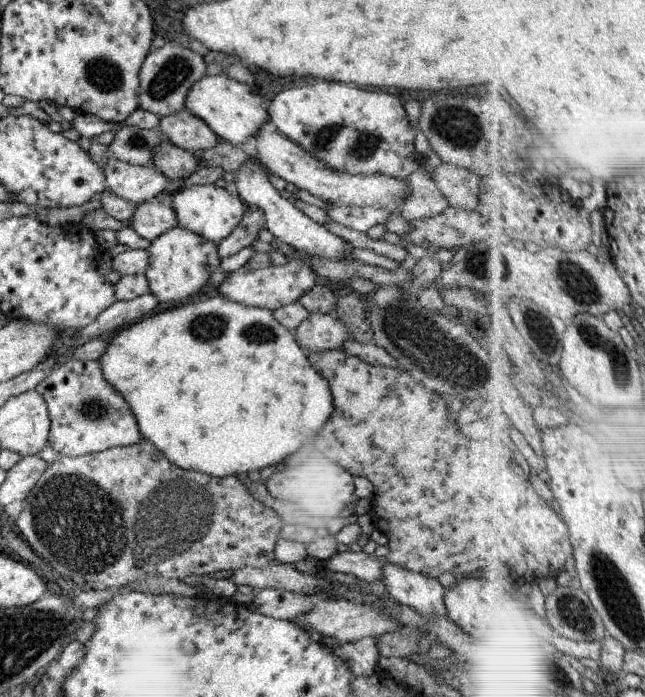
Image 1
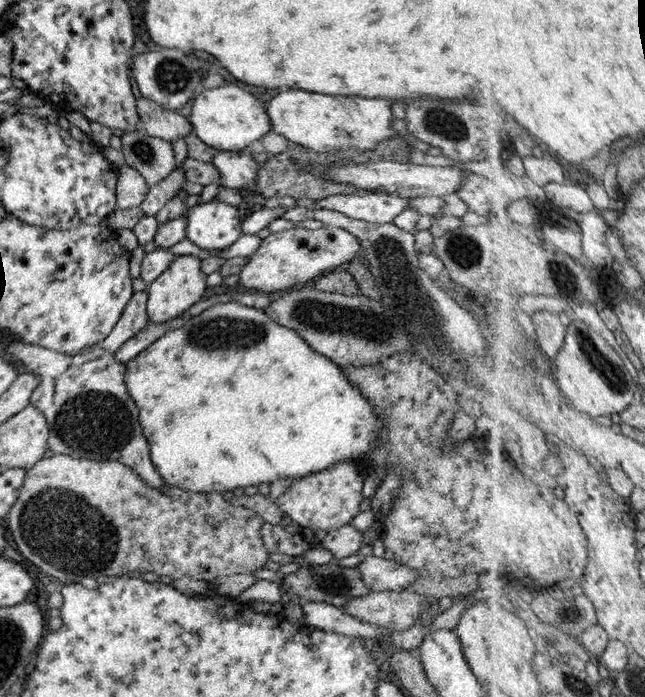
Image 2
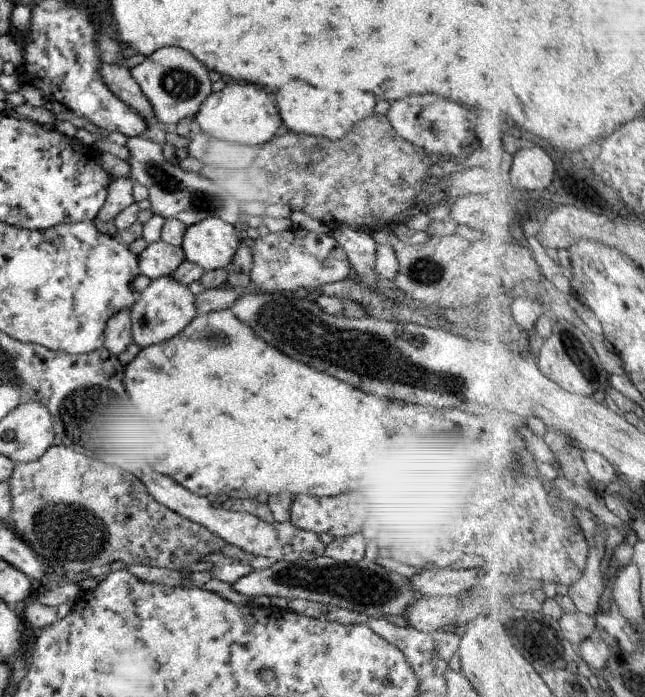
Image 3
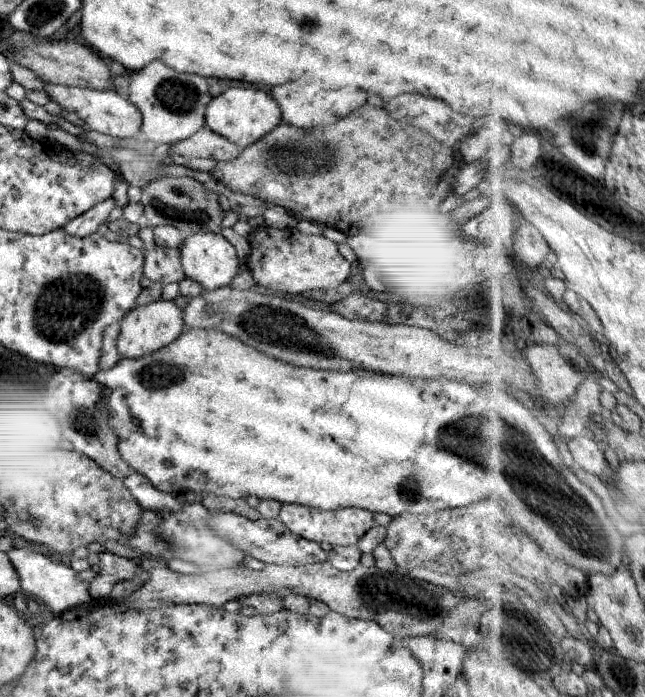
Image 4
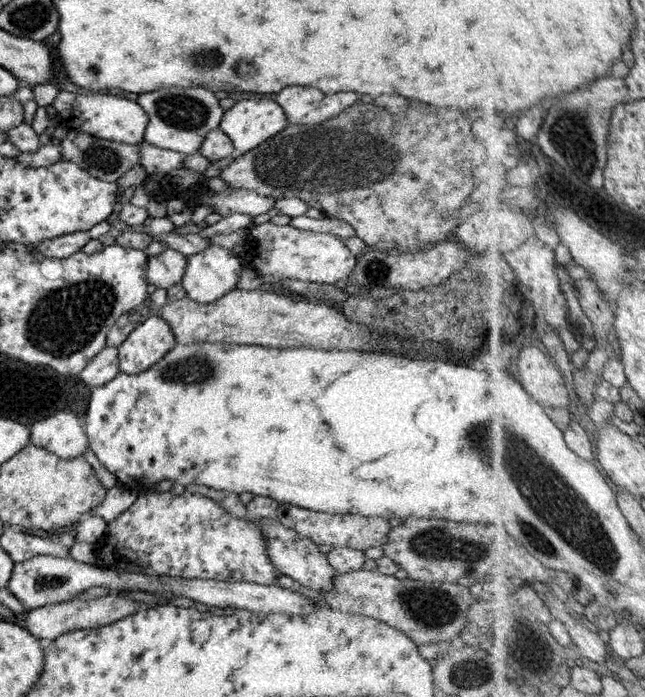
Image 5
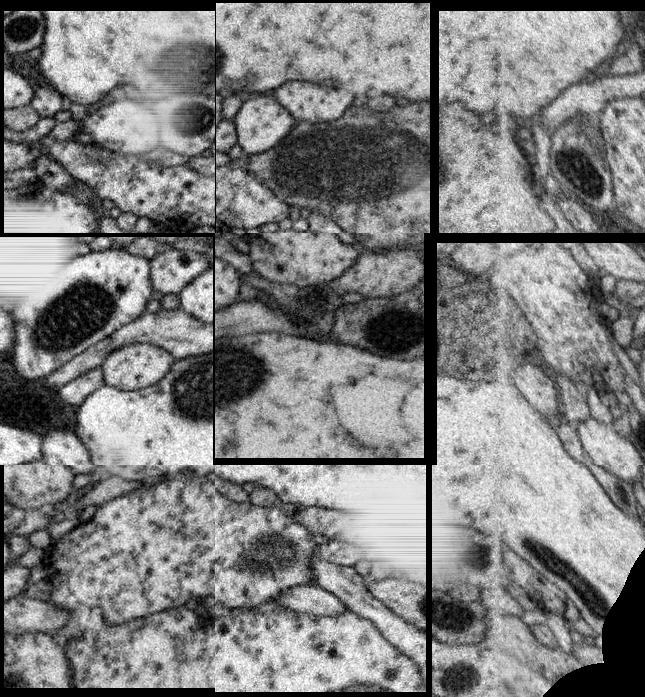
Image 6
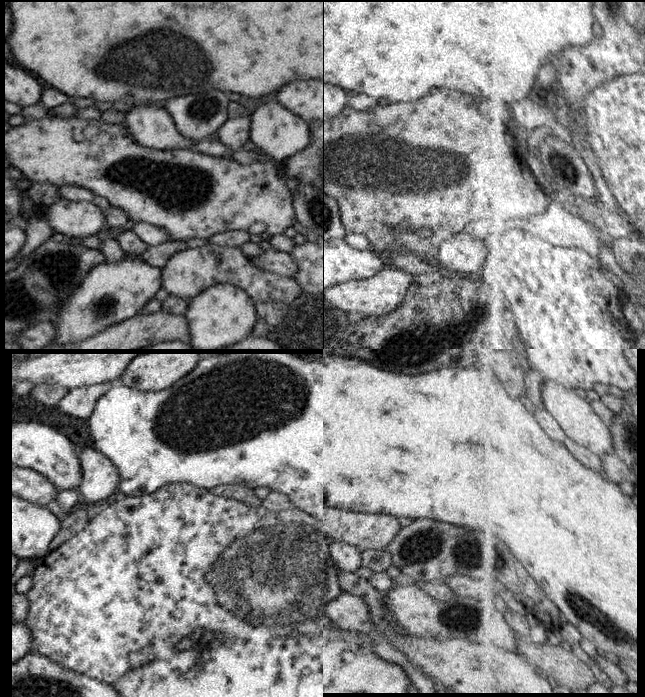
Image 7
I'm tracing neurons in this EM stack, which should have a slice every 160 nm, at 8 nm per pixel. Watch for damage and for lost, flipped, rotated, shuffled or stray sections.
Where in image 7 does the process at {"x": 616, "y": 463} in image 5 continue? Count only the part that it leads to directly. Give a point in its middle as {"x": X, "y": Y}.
{"x": 576, "y": 415}

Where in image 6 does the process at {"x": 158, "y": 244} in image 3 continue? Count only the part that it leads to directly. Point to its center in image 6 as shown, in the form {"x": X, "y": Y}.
{"x": 170, "y": 271}

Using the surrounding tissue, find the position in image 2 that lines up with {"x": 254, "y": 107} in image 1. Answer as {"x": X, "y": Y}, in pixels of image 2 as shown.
{"x": 243, "y": 111}

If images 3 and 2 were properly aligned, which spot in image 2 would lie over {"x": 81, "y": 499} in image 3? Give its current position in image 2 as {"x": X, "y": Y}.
{"x": 75, "y": 504}

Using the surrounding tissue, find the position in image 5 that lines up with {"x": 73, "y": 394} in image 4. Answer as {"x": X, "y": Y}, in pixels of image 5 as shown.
{"x": 83, "y": 393}

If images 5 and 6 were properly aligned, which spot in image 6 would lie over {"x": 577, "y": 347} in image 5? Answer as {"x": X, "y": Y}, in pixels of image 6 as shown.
{"x": 584, "y": 361}

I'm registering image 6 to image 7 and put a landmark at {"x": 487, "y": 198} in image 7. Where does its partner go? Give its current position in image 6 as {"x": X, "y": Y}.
{"x": 494, "y": 207}

